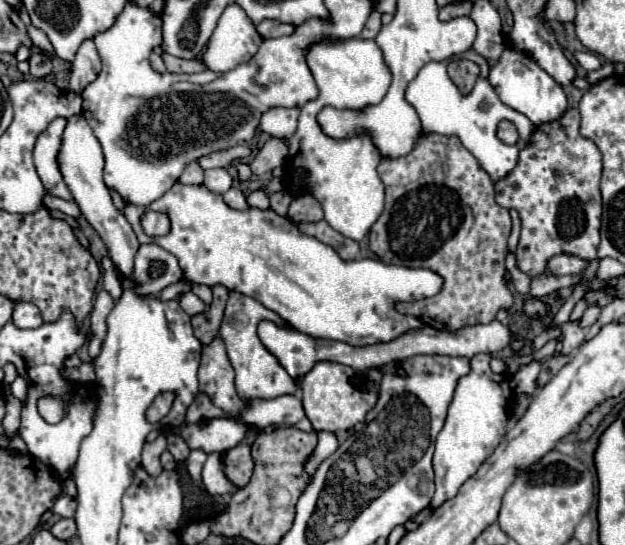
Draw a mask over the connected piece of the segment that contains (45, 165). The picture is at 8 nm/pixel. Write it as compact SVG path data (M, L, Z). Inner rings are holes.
M58 117L38 137L36 147L34 147L34 165L50 195L72 201L72 193L66 187L64 177L60 173L60 165L58 165L58 151L62 145L62 131L66 129L66 123L68 121L64 117Z

